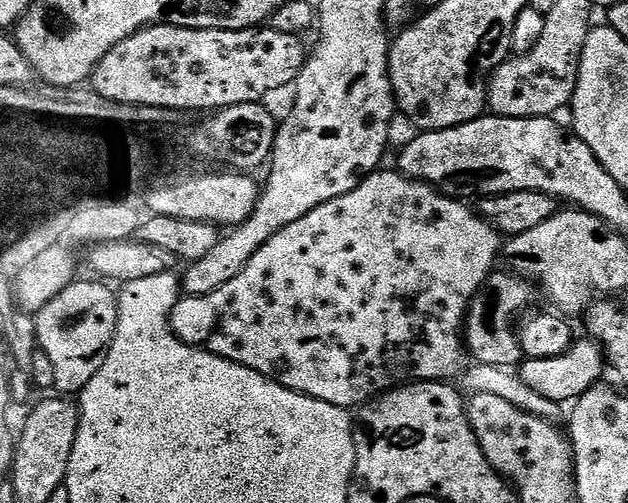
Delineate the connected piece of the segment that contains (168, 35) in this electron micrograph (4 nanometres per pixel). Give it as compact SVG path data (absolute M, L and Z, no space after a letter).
M160 24L157 26L147 26L143 30L137 31L133 36L121 40L104 58L97 64L97 68L89 79L90 85L101 96L109 100L117 100L121 104L133 104L134 106L160 106L162 110L207 110L214 112L223 110L227 106L237 104L249 104L250 102L263 102L266 94L270 90L279 90L282 86L290 87L294 83L295 77L301 72L303 63L307 61L309 53L308 47L303 47L304 39L297 34L282 34L270 28L256 28L253 30L198 30L197 28L181 28L170 24Z

